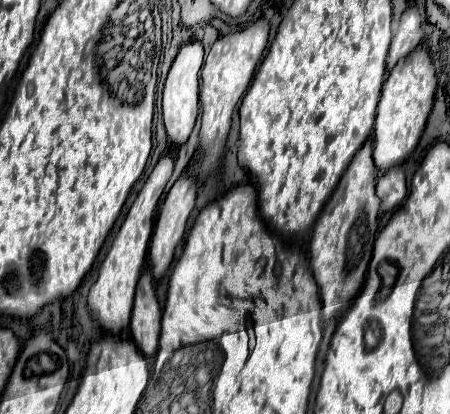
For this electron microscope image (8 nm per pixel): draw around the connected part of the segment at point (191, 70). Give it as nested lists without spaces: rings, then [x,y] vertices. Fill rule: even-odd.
[[[190,41],[190,43],[182,45],[180,53],[176,55],[176,59],[172,63],[166,85],[164,85],[164,97],[162,97],[164,125],[166,125],[168,137],[178,145],[188,141],[188,137],[190,137],[190,133],[194,129],[196,117],[198,117],[198,91],[200,91],[198,79],[200,79],[202,61],[204,61],[204,49],[202,49],[200,41]]]

